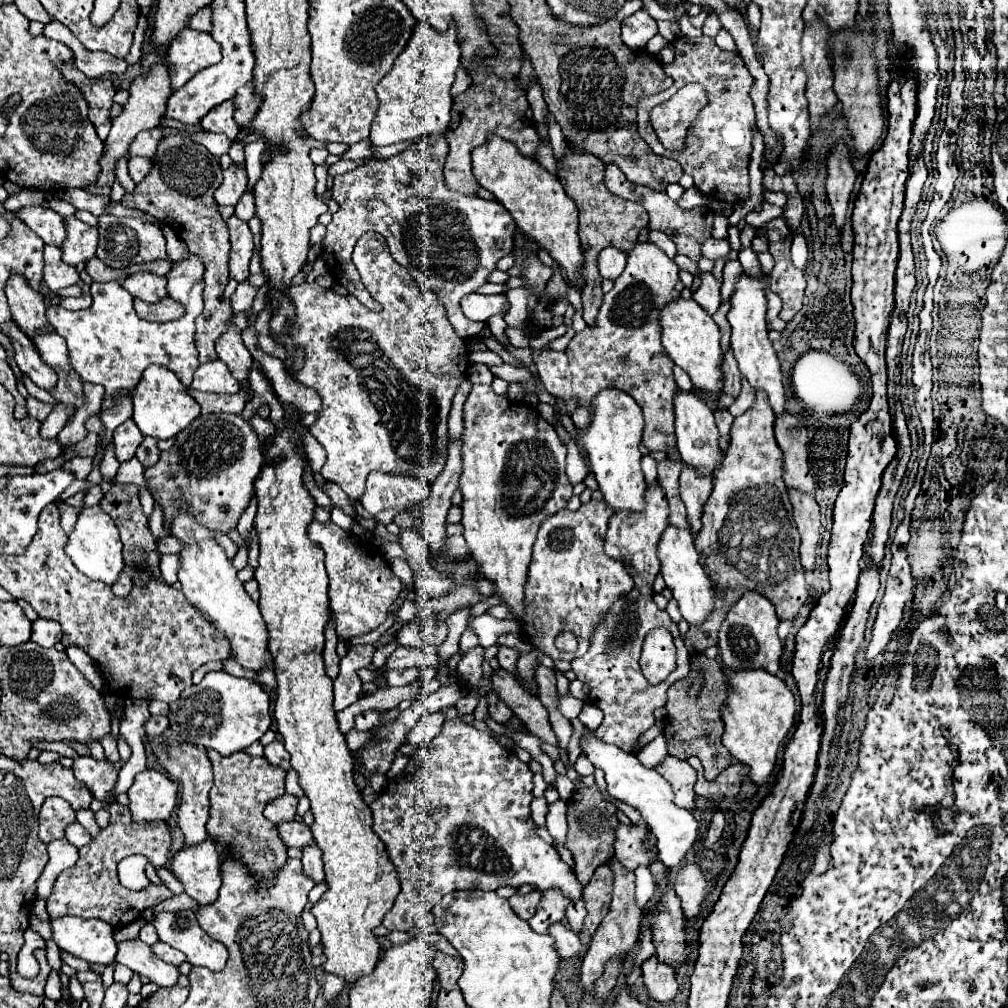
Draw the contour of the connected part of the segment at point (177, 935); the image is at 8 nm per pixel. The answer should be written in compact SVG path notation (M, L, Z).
M181 910L181 912L175 912L175 914L163 912L163 914L159 914L159 916L153 918L153 924L155 924L155 928L157 928L159 940L163 940L163 942L167 942L169 946L181 950L193 966L205 966L205 968L209 968L209 970L213 970L213 972L221 972L221 970L225 968L227 958L229 958L227 948L225 948L221 942L213 940L213 938L199 926L199 922L197 922L197 918L195 918L193 912L189 912L189 910Z

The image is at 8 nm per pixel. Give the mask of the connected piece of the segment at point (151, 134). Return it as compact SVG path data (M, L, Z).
M155 128L153 130L143 130L131 142L129 156L147 156L147 158L153 158L153 154L157 152L157 146L159 146L161 138L163 138L163 134L159 130L155 130Z

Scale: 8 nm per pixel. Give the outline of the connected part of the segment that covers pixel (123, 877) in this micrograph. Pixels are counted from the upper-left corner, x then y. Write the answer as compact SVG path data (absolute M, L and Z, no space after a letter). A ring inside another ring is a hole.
M135 854L135 856L127 856L119 862L117 866L117 874L119 874L119 882L129 888L129 890L145 890L151 880L147 878L145 874L145 868L147 868L149 860L141 854Z

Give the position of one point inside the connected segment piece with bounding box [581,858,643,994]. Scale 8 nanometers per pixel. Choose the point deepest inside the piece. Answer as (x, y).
(616, 936)

